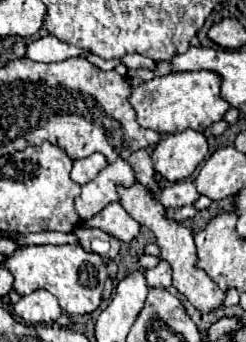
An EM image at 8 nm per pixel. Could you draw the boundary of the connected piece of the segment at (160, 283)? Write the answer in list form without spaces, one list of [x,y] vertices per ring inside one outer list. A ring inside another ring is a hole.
[[[162,260],[156,268],[146,270],[146,280],[150,288],[170,288],[172,286],[172,268]]]

